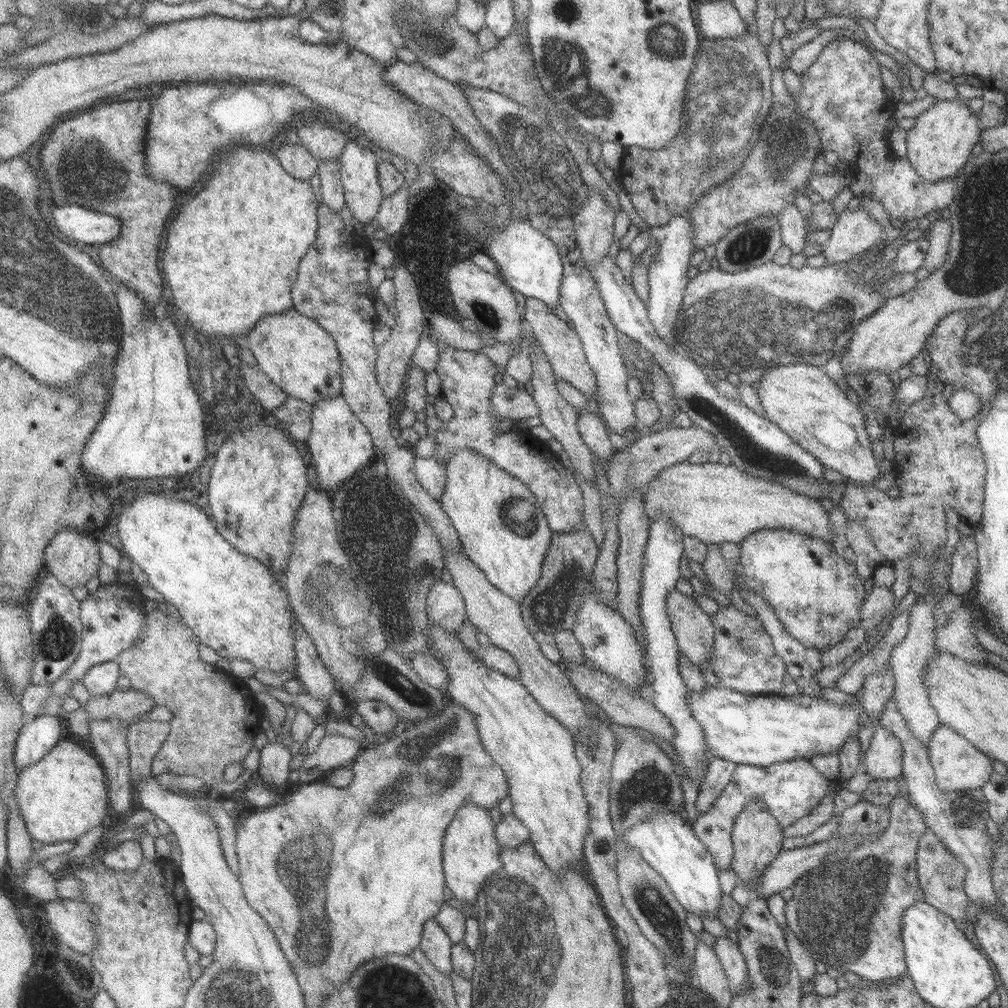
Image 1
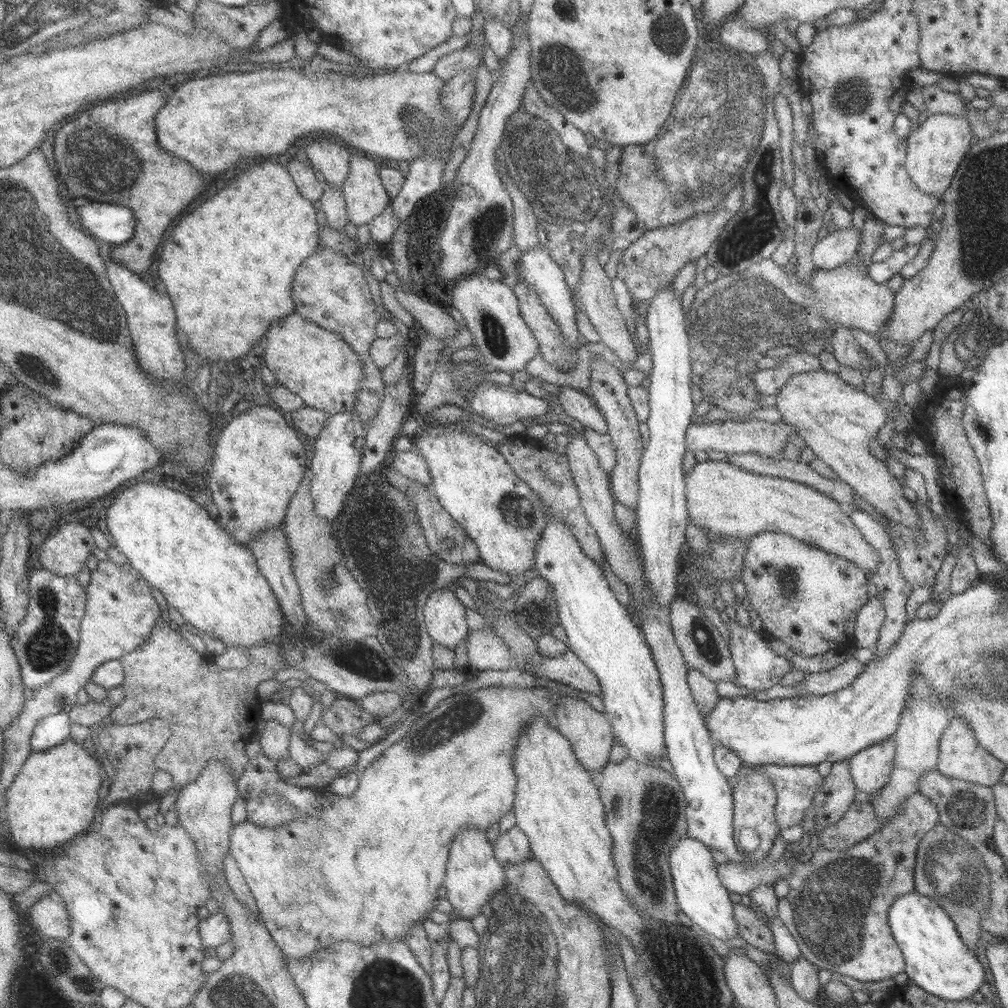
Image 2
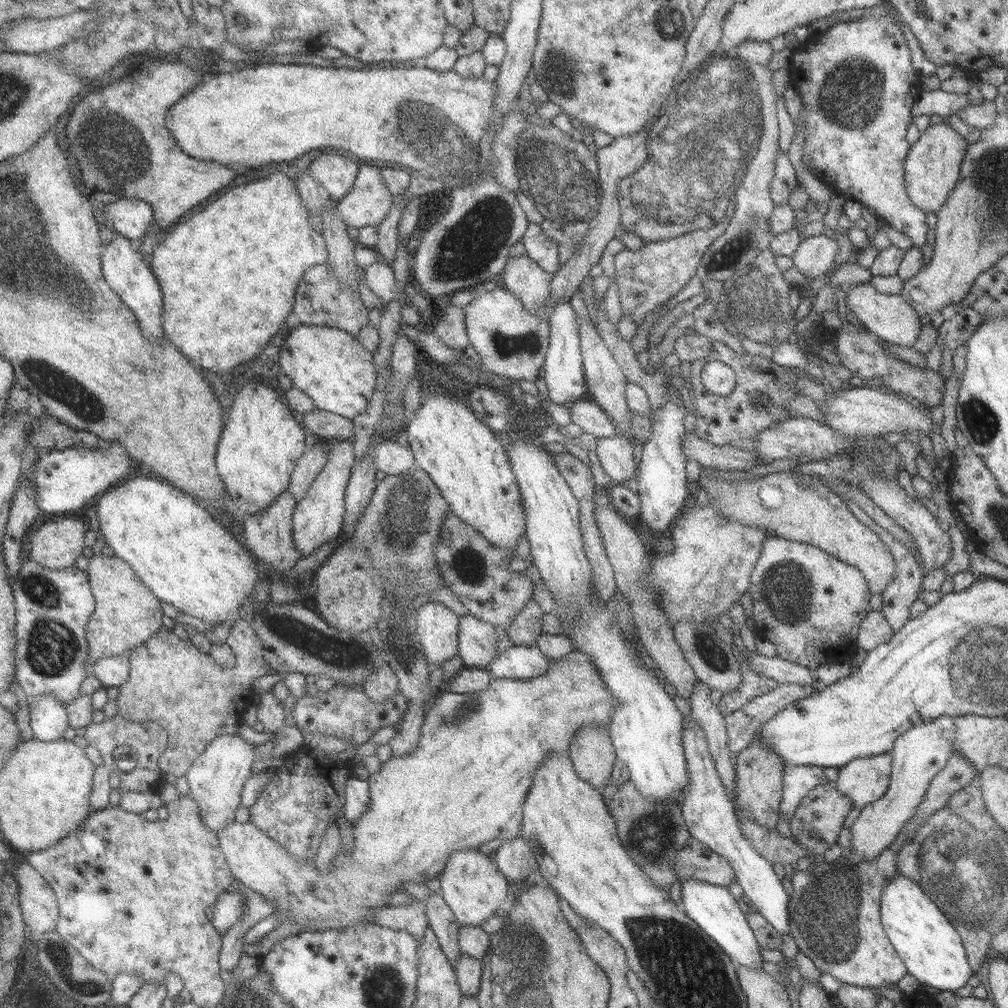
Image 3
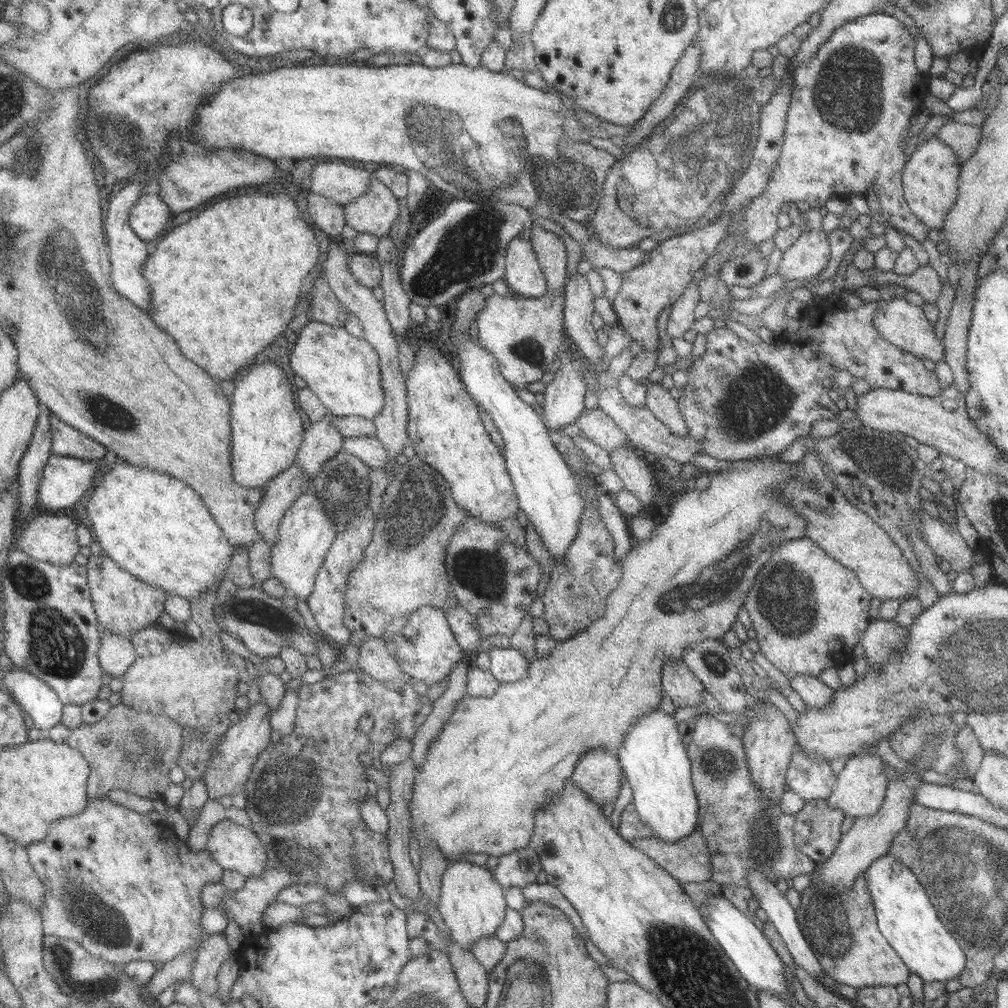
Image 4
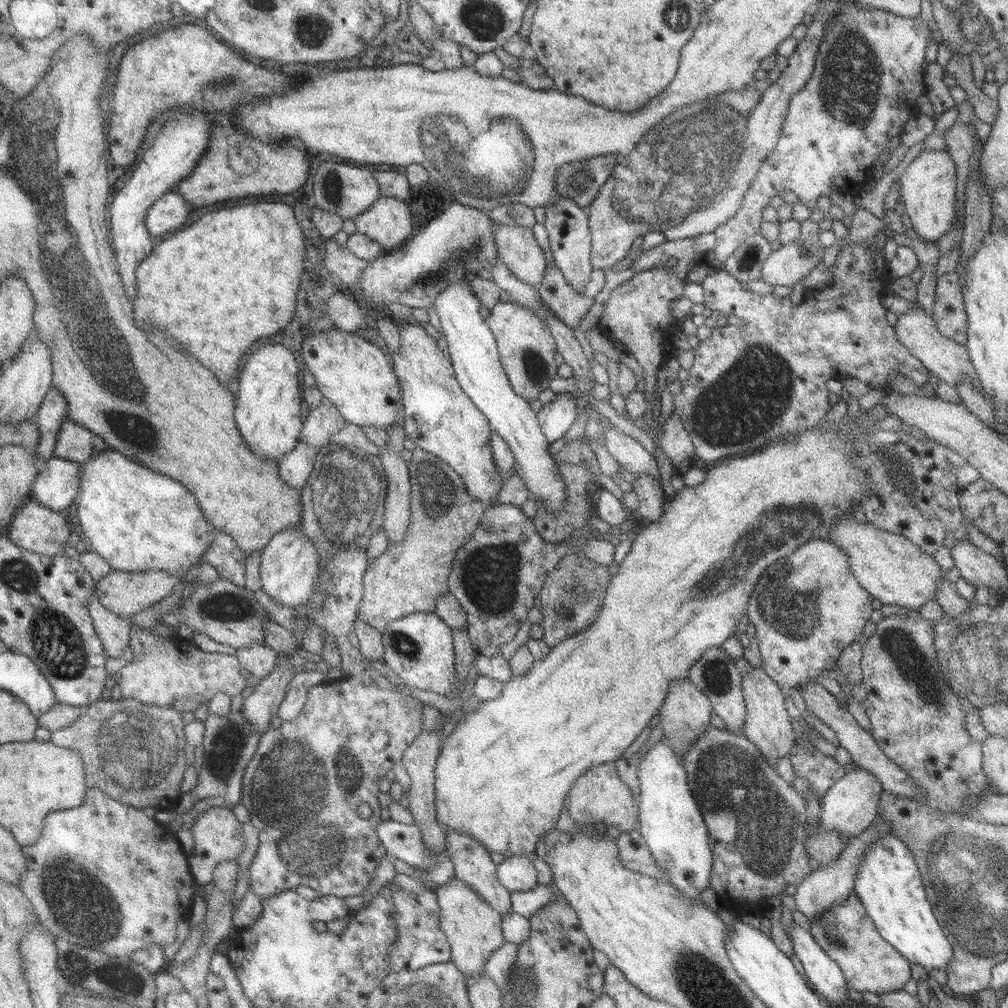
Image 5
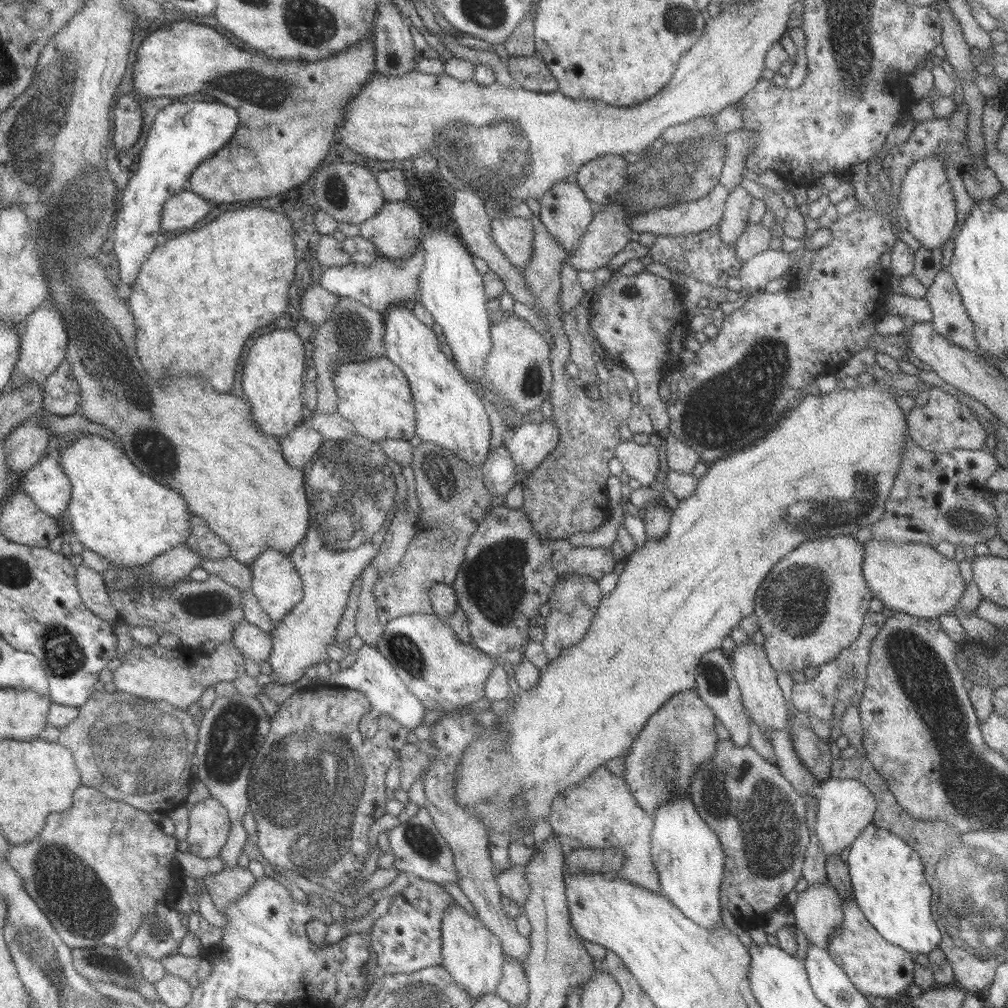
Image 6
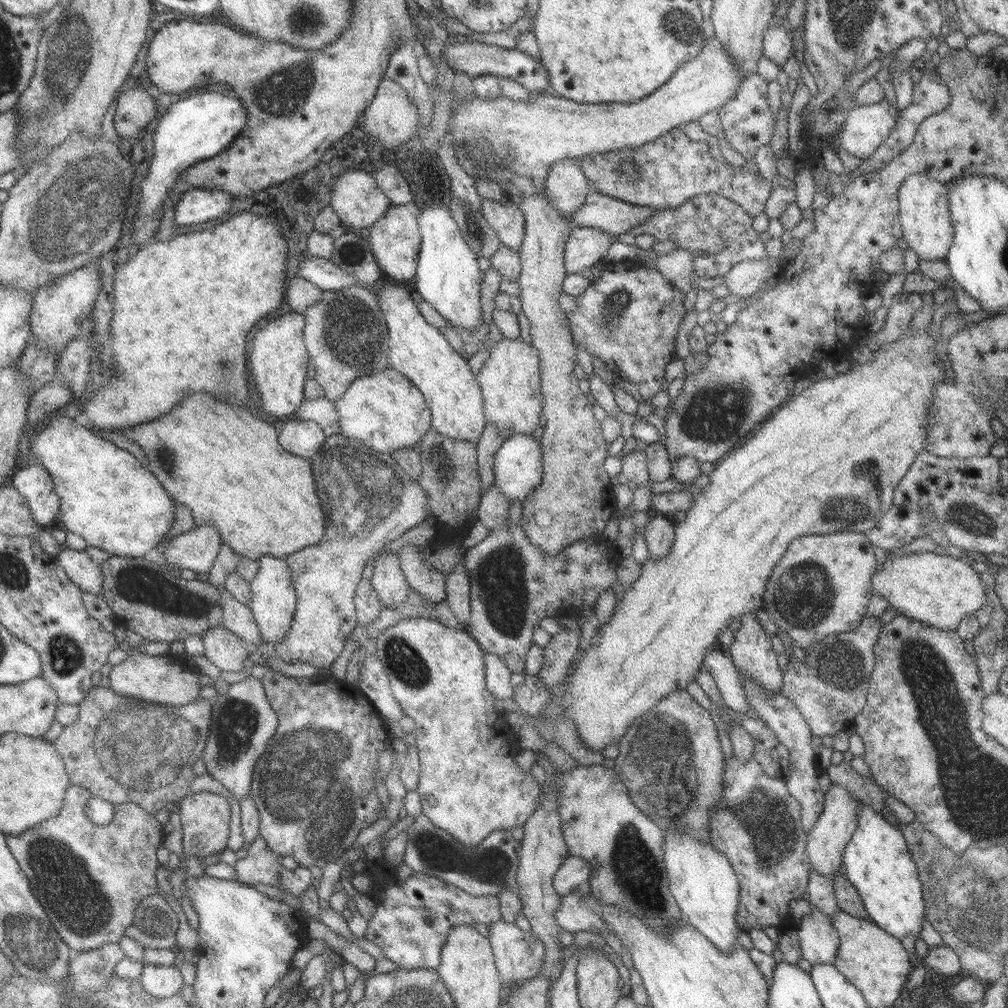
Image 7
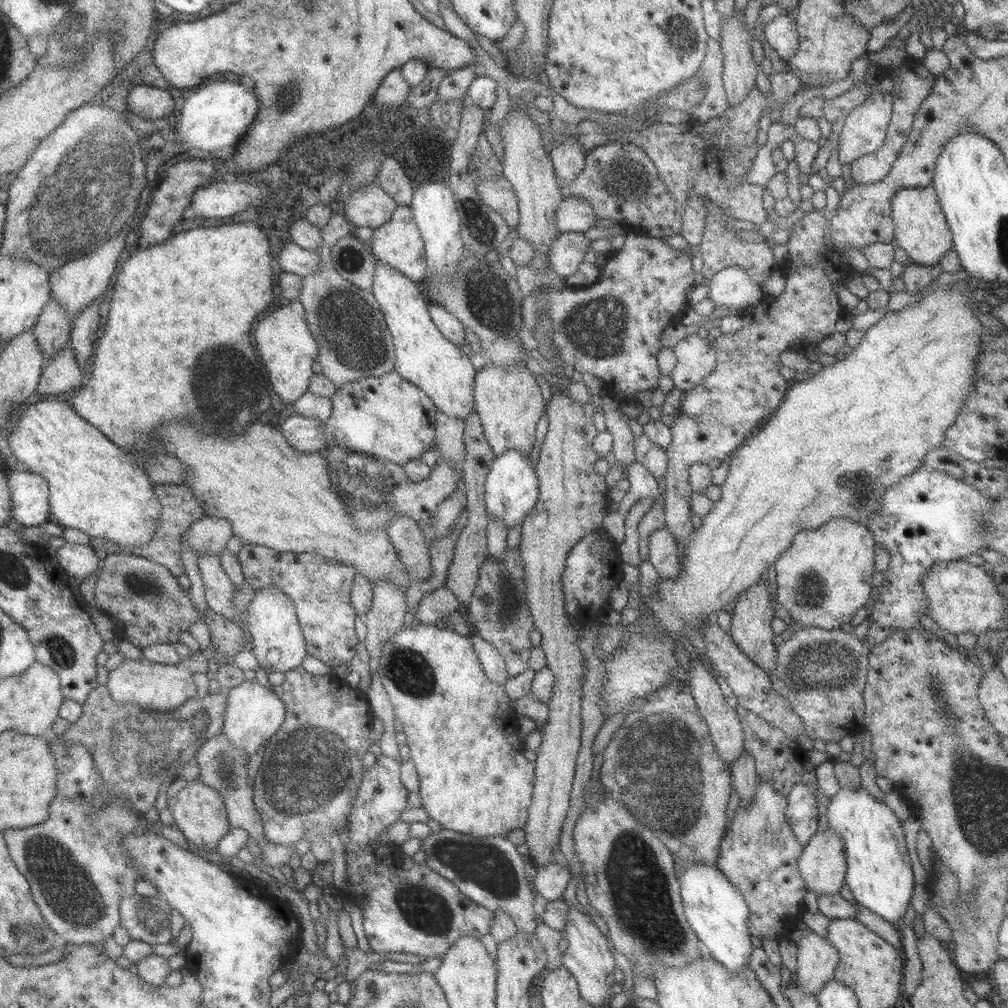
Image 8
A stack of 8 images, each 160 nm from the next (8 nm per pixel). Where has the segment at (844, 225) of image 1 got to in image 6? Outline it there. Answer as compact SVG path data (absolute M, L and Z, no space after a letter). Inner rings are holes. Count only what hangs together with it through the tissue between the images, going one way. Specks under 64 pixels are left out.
M769 250L758 254L748 263L744 263L738 276L742 282L742 289L748 294L764 290L767 283L781 276L794 272L790 254L782 250Z

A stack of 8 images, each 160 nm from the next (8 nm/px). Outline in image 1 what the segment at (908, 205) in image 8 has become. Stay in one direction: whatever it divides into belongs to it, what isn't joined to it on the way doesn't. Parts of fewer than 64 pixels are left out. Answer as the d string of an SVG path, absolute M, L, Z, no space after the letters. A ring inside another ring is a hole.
M936 99L933 105L915 117L914 128L907 132L907 159L915 171L927 181L937 183L956 177L971 157L982 129L975 112L962 99Z

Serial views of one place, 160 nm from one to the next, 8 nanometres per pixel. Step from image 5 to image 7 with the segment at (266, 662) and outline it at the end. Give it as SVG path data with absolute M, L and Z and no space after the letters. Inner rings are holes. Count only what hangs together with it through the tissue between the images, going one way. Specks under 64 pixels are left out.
M218 586L223 592L223 605L225 608L226 628L241 636L252 647L255 642L266 642L265 634L256 620L250 604L240 602L227 586Z

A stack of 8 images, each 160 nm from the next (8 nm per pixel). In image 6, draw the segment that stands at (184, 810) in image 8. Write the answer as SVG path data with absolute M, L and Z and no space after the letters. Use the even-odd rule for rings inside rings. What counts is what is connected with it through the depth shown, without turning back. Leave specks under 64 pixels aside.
M210 797L198 803L190 812L188 851L202 858L221 856L234 827L229 809L220 800Z

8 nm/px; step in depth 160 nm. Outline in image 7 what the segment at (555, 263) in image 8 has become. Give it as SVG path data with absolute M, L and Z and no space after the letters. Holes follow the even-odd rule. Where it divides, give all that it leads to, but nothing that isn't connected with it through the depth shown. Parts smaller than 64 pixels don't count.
M572 226L564 252L567 274L580 273L599 262L604 262L612 247L612 235L599 228Z

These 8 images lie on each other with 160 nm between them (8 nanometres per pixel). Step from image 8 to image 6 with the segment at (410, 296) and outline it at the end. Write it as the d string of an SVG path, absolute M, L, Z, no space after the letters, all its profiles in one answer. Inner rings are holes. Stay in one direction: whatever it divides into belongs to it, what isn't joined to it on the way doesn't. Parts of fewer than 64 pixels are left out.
M397 305L397 307L387 310L383 315L386 317L387 326L385 336L387 351L385 355L404 372L412 390L416 419L415 435L420 437L421 442L437 444L467 464L481 467L491 450L491 420L484 409L484 402L474 392L471 382L456 368L456 363L453 364L442 352L437 334L416 318L410 305Z

